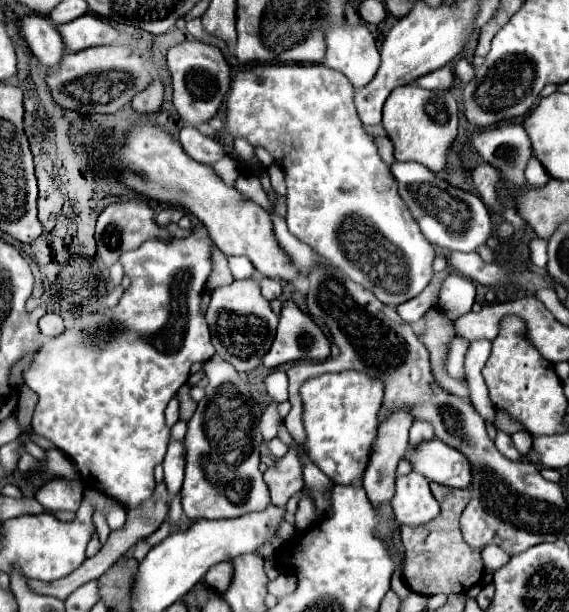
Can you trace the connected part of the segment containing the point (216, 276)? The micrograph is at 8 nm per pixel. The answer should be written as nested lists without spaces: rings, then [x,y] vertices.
[[[213,248],[213,272],[207,280],[209,292],[213,292],[219,286],[231,284],[231,282],[233,282],[233,276],[231,276],[231,270],[229,270],[229,264],[227,264],[227,256],[221,250]]]

